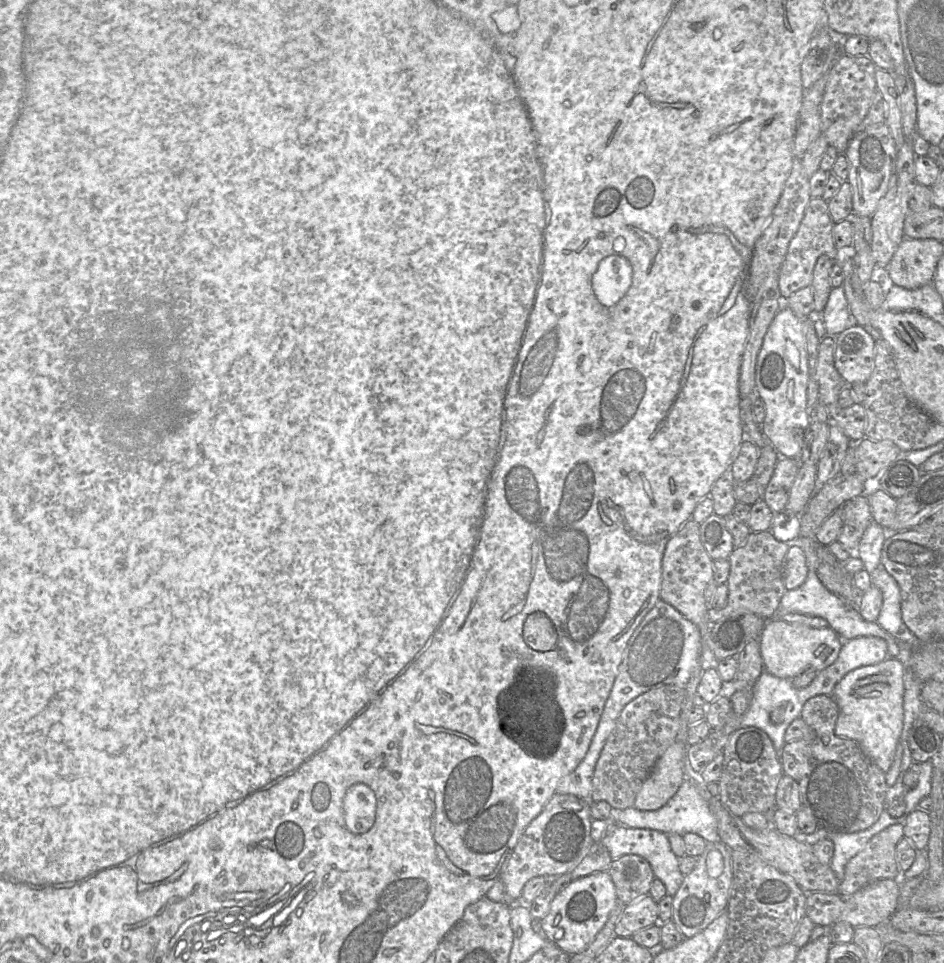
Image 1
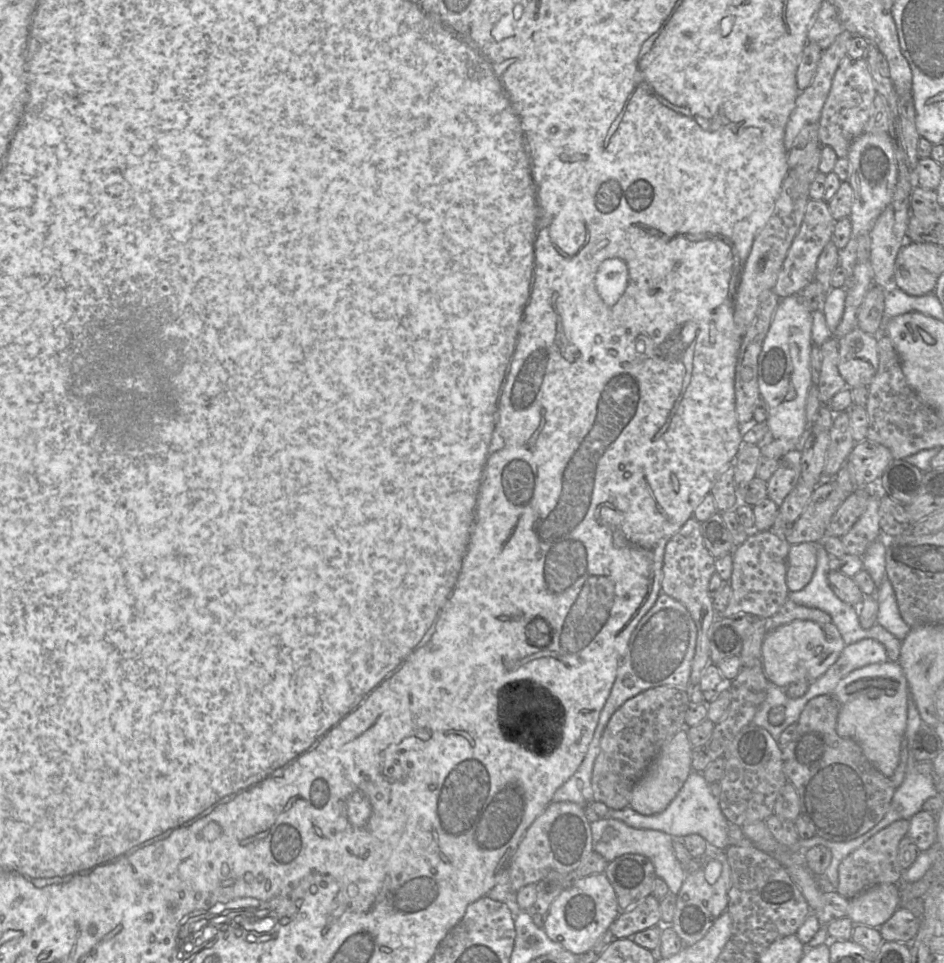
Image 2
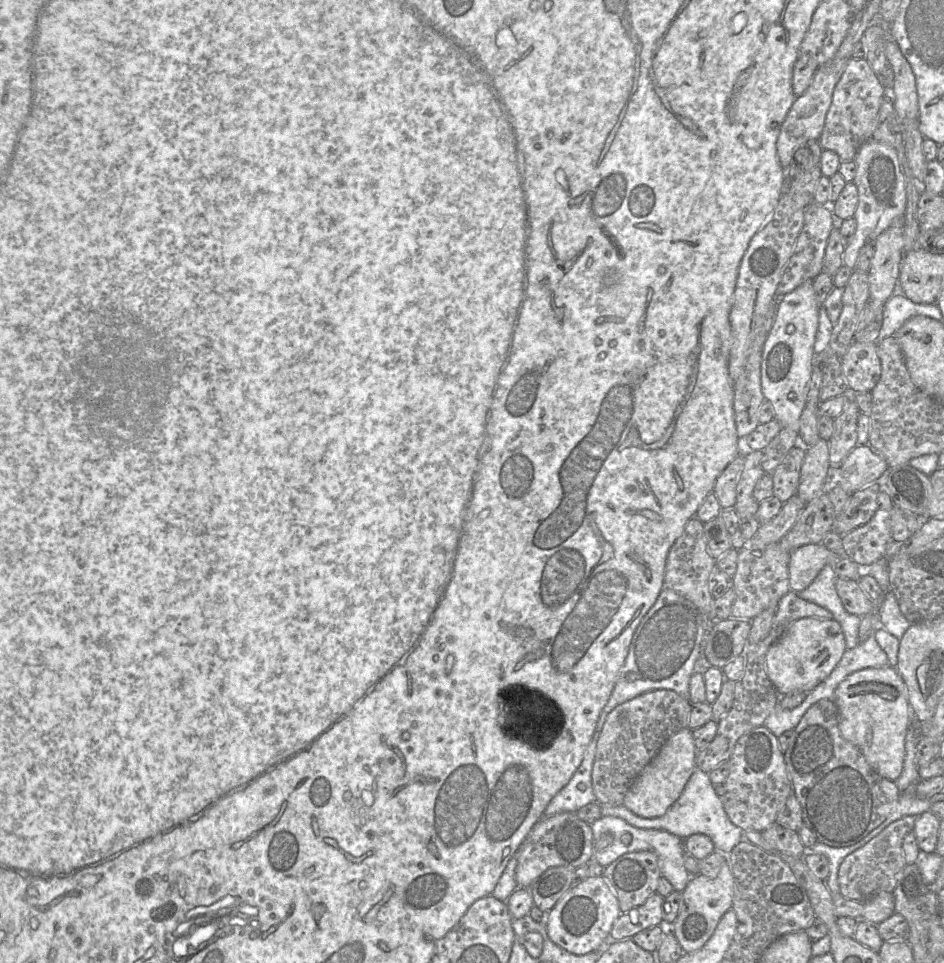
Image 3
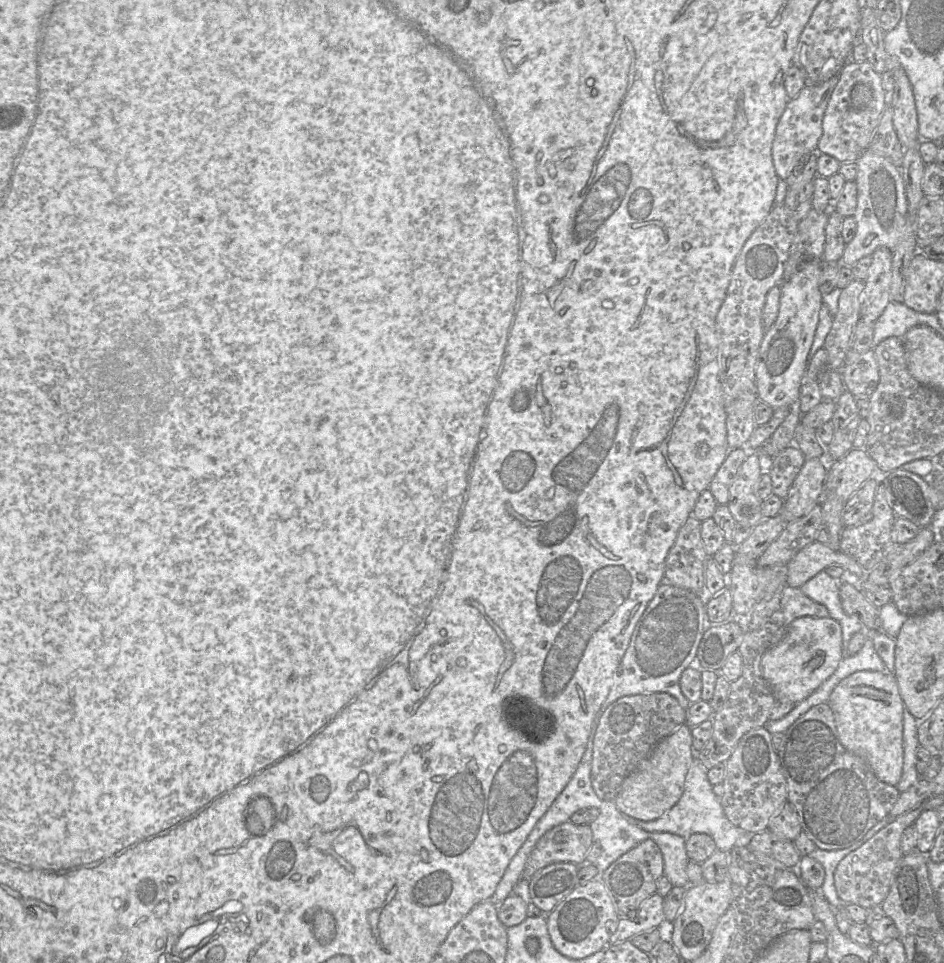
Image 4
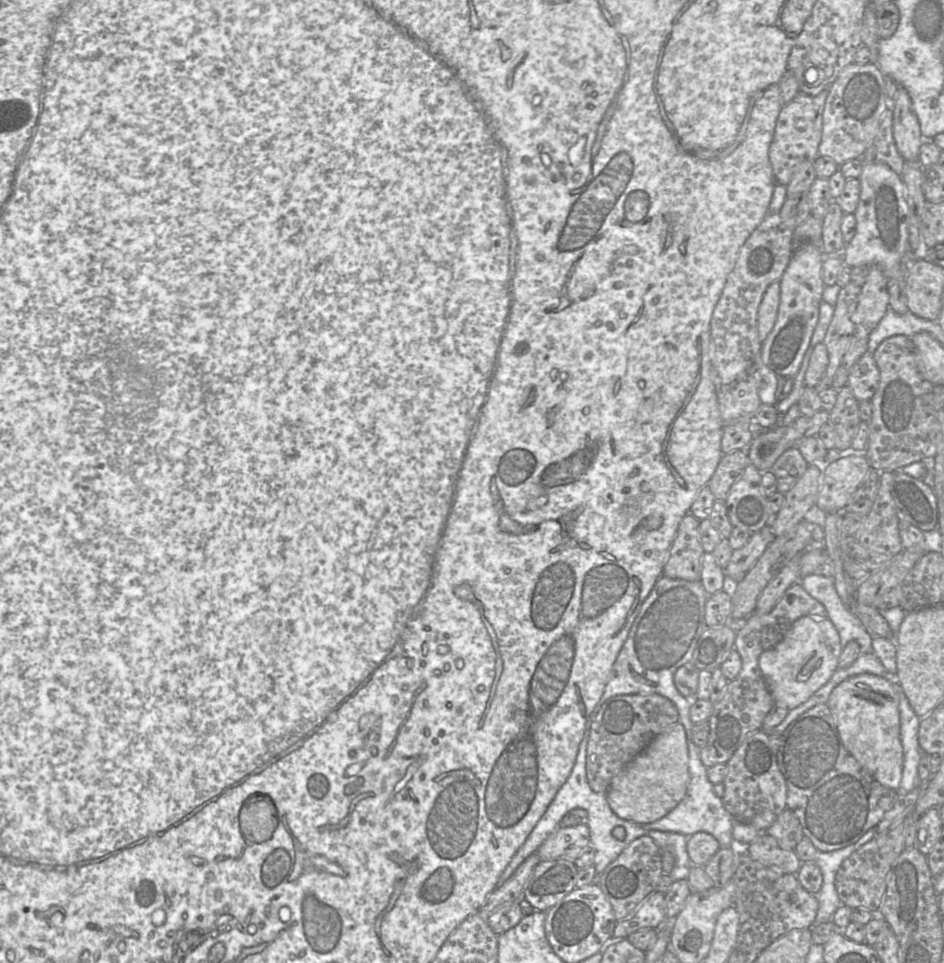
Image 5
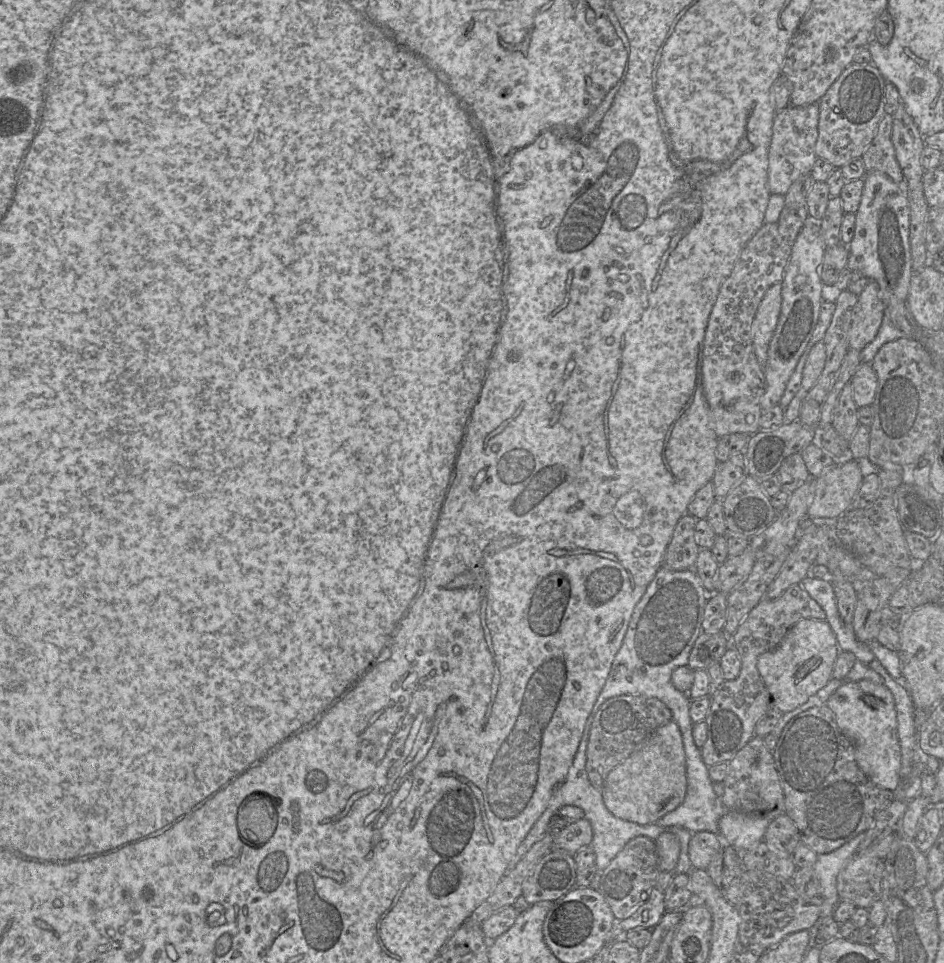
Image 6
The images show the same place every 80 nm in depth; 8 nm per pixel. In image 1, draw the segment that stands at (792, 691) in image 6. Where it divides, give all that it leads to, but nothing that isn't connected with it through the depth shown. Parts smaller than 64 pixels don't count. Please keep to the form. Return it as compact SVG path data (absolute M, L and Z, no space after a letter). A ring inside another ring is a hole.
M779 617L767 620L758 639L764 671L785 679L792 679L807 669L820 672L835 662L843 646L841 637L829 626L811 628L800 623L785 622Z

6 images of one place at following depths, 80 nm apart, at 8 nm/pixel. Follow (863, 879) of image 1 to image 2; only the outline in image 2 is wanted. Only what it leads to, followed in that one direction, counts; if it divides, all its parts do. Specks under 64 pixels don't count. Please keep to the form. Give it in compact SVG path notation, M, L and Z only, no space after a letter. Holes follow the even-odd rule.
M899 820L871 837L862 846L849 854L839 865L839 884L836 892L843 898L851 900L860 893L879 884L895 884L901 880L902 868L898 864L898 846L907 836L909 820Z

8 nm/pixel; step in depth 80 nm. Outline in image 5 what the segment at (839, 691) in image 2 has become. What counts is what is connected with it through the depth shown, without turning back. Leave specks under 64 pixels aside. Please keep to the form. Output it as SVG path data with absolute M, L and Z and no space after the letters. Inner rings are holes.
M863 674L848 678L831 692L827 705L845 749L881 785L897 791L902 779L899 698L889 680Z

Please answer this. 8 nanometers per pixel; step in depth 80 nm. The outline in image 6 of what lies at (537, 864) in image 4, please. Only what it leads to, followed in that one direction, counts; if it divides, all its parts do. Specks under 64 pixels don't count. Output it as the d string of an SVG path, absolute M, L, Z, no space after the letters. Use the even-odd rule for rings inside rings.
M586 818L574 821L558 832L554 832L551 850L562 850L575 855L592 842L593 831Z

